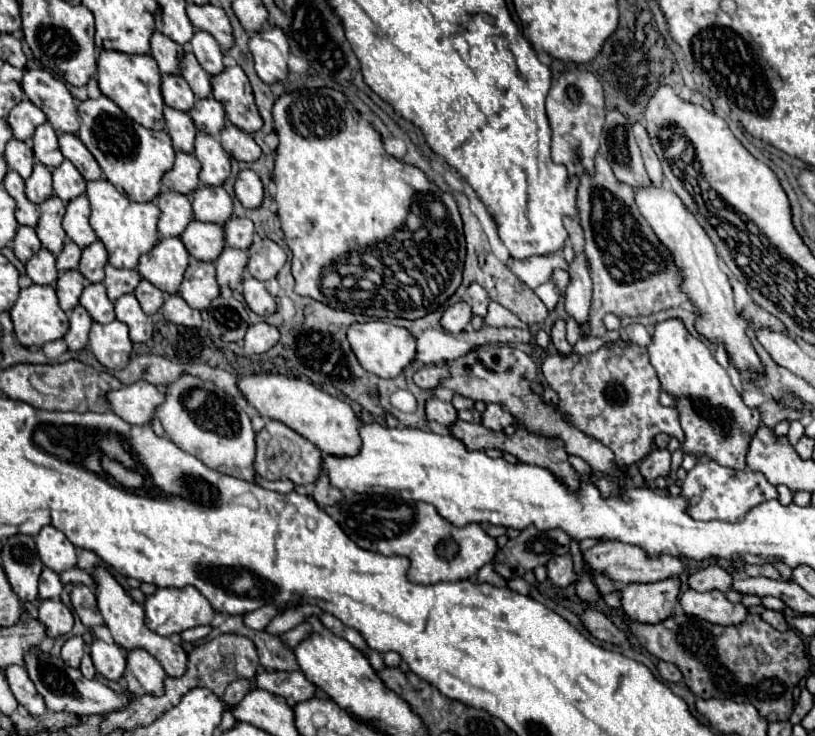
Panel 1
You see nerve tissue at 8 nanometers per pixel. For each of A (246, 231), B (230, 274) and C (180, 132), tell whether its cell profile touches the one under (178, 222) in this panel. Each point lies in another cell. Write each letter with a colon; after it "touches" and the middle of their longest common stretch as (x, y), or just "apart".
A: apart
B: apart
C: apart

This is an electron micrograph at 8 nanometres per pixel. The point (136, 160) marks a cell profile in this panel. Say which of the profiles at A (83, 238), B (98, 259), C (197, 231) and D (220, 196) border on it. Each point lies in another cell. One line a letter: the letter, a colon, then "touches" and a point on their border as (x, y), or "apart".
A: apart
B: apart
C: apart
D: apart

